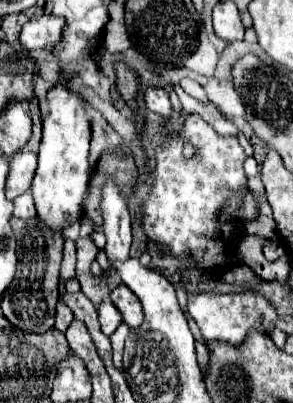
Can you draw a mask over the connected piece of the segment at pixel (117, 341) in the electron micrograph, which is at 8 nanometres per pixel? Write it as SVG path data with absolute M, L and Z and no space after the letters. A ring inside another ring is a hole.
M120 324L118 330L110 336L112 350L114 350L114 364L118 370L122 370L122 348L124 348L124 340L126 340L128 332L130 332L130 328L126 324Z

